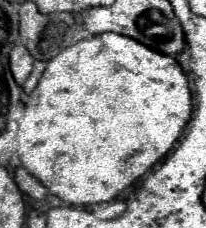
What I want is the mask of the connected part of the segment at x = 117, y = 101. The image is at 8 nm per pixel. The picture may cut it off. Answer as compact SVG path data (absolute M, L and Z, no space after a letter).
M124 34L90 36L46 62L46 72L20 112L18 156L22 166L62 202L70 206L108 202L166 154L184 128L190 108L188 80L174 56L160 54Z

